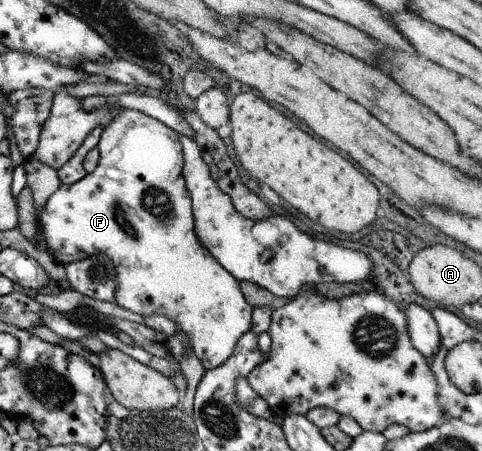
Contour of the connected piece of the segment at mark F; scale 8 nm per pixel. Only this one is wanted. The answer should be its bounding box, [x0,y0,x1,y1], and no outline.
[37,109,252,369]

